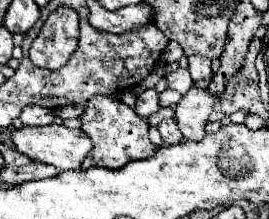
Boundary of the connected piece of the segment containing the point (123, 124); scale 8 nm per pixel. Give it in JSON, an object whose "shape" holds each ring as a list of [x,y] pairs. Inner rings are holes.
{"shape":[[[94,96],[88,100],[88,106],[82,114],[82,130],[94,144],[92,152],[82,162],[82,170],[90,166],[118,170],[132,160],[146,160],[156,152],[156,146],[148,140],[148,122],[112,96]]]}

